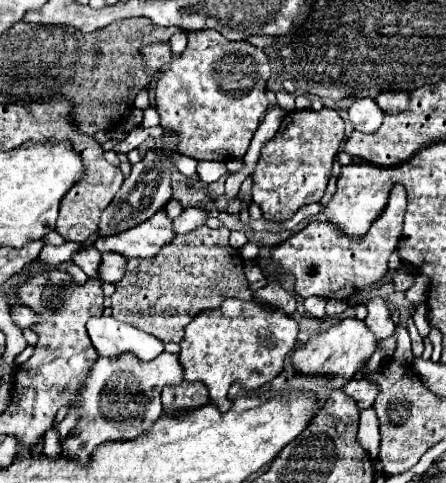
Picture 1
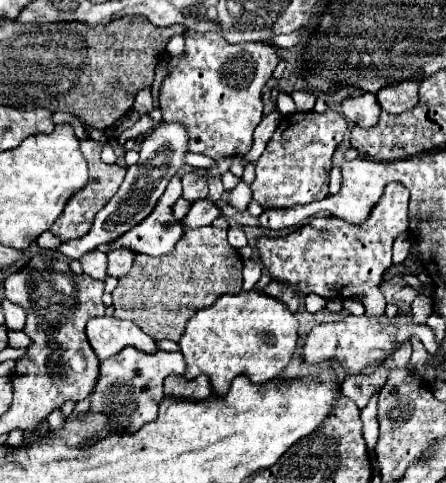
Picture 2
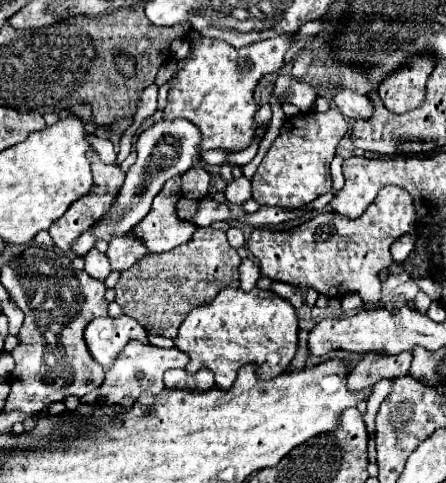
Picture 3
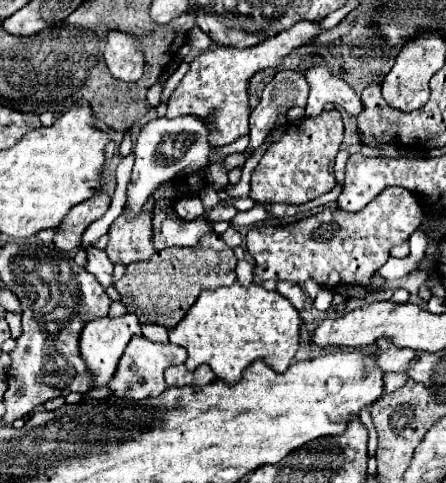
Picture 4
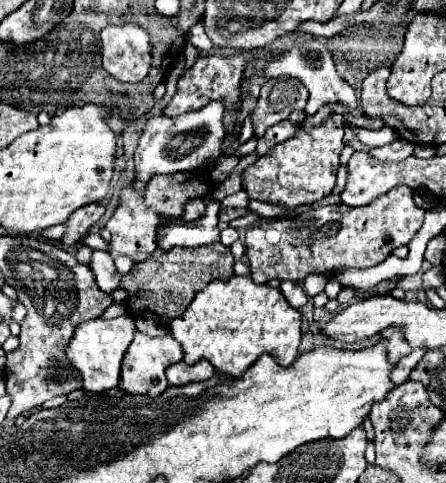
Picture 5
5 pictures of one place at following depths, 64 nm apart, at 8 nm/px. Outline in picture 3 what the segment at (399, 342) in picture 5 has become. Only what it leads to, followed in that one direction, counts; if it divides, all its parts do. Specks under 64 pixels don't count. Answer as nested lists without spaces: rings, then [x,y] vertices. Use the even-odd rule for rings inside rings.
[[[400,352],[398,356],[364,356],[348,376],[348,388],[352,392],[364,388],[364,386],[374,386],[382,378],[392,378],[392,376],[404,376],[408,374],[412,362],[412,352]]]

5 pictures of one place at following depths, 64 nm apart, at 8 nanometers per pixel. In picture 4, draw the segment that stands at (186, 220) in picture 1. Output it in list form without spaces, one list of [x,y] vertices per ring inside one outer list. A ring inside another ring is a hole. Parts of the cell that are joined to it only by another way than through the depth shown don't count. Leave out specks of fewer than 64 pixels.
[[[216,204],[216,208],[212,208],[212,212],[204,212],[204,216],[208,216],[208,220],[212,222],[220,222],[220,220],[230,222],[236,216],[236,212],[238,210],[232,204]]]

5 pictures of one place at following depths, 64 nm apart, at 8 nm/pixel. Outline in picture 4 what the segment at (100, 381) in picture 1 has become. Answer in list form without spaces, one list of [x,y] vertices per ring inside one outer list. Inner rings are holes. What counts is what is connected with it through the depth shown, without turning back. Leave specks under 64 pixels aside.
[[[134,336],[122,358],[120,364],[116,368],[116,376],[112,376],[112,384],[108,386],[112,396],[116,398],[126,398],[126,400],[142,400],[142,398],[156,398],[166,390],[166,382],[164,382],[164,370],[168,366],[176,366],[176,364],[184,364],[186,362],[186,350],[176,346],[176,344],[158,344],[158,342],[150,342],[146,338],[138,338]]]

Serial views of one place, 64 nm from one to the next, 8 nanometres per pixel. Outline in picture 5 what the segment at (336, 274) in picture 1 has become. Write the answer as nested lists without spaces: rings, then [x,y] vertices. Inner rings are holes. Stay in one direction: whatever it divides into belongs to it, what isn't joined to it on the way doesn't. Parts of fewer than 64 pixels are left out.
[[[396,186],[388,194],[378,196],[372,204],[362,208],[350,208],[346,204],[310,208],[296,218],[282,218],[274,222],[264,222],[248,228],[246,232],[246,254],[250,260],[252,280],[256,284],[266,284],[268,280],[304,280],[308,274],[334,276],[346,268],[372,268],[384,262],[394,248],[408,244],[424,222],[424,210],[414,204],[414,190],[408,186]]]

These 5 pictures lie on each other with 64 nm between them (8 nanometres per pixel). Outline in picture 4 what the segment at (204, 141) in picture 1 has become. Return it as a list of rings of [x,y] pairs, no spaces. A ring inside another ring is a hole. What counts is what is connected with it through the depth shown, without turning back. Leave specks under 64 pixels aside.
[[[298,22],[290,30],[282,30],[274,38],[266,38],[264,42],[260,42],[260,44],[256,44],[252,48],[244,48],[244,50],[238,50],[238,48],[210,48],[210,50],[204,50],[202,54],[198,54],[190,62],[190,68],[188,68],[186,76],[182,78],[182,82],[178,84],[178,88],[172,92],[172,96],[168,100],[166,118],[174,118],[174,116],[196,116],[196,118],[208,120],[208,126],[212,128],[212,132],[210,132],[210,144],[212,144],[212,148],[236,142],[240,136],[248,134],[248,116],[250,116],[248,82],[250,82],[250,78],[256,72],[264,70],[264,68],[278,68],[282,64],[284,56],[288,56],[288,52],[292,52],[294,48],[306,44],[310,38],[314,38],[318,34],[320,34],[320,26],[318,24],[314,24],[314,22]]]

